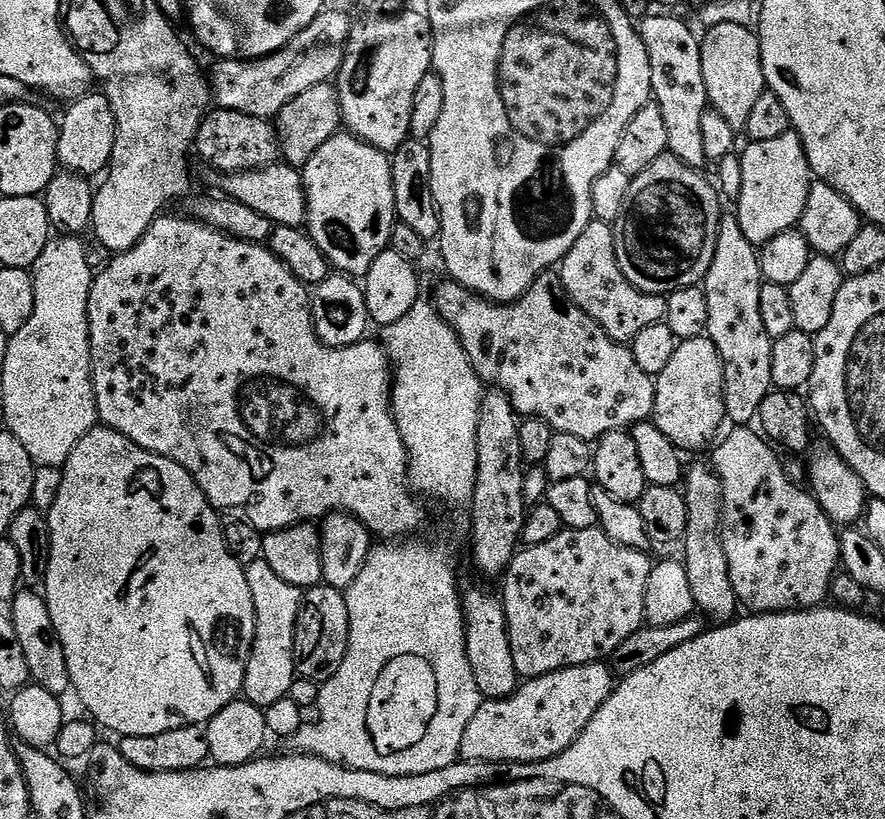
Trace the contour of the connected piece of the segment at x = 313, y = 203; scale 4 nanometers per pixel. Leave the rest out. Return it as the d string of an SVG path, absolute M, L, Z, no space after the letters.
M337 134L318 146L314 158L302 169L304 177L304 198L308 207L306 233L316 244L337 273L353 278L363 278L370 270L378 254L389 251L390 234L398 222L392 162L389 153L378 150L351 134Z

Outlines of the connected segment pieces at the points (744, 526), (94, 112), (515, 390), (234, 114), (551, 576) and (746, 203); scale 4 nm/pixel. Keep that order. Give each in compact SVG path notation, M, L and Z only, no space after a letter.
M736 426L731 429L733 432L711 449L711 467L714 469L716 477L720 479L720 542L722 550L726 556L726 562L730 566L730 582L734 586L734 594L741 605L748 607L747 611L752 614L763 614L765 612L804 612L808 608L819 608L829 599L831 590L831 580L838 569L840 563L840 537L837 525L820 508L819 502L811 491L799 488L794 481L788 477L788 472L784 469L784 464L780 461L781 453L759 431L748 426Z
M93 90L85 96L67 105L64 117L58 120L58 142L56 143L56 158L59 167L65 172L74 172L77 176L93 178L105 171L112 161L116 123L114 110L110 110L110 102L103 92Z
M549 270L543 272L541 276L532 283L532 289L512 304L493 304L491 300L486 300L483 296L476 295L476 293L471 292L469 288L463 288L462 285L455 282L447 283L448 284L440 284L436 288L434 303L438 314L456 332L456 336L460 339L460 345L466 350L466 358L470 358L470 362L480 376L481 381L493 389L506 393L512 403L512 408L516 411L517 417L545 420L548 425L552 427L553 433L574 434L574 438L582 438L589 442L599 440L600 437L606 435L607 432L632 430L635 424L640 424L643 420L647 421L649 417L651 417L652 411L654 410L654 398L656 397L655 379L646 375L646 373L638 367L638 362L634 362L634 354L632 353L631 347L610 339L602 330L602 326L598 326L598 322L591 320L573 300L569 300L559 275L557 275L555 271Z
M216 106L201 120L194 145L195 155L200 155L212 168L217 168L217 173L245 172L255 168L264 168L268 164L277 163L280 156L280 141L276 138L273 125L265 117L242 114L238 110L226 110Z
M600 527L587 528L586 530L574 530L573 528L561 530L554 538L550 538L550 542L542 542L533 548L525 547L523 550L517 551L513 556L512 561L508 564L507 572L503 573L502 581L504 580L504 592L502 591L502 603L504 606L504 613L506 614L506 626L508 627L508 637L510 638L510 654L514 654L514 666L516 667L516 675L520 678L531 678L533 676L545 676L551 672L557 672L563 668L573 668L574 666L582 666L583 664L594 664L603 661L605 658L611 657L614 650L618 650L618 646L622 646L622 642L626 642L626 638L630 638L630 634L634 634L640 628L645 627L646 621L644 619L644 603L646 602L646 578L650 578L652 573L653 561L647 560L644 557L645 553L638 548L627 548L618 542L614 542Z
M789 130L782 138L770 138L767 142L754 140L747 146L745 152L739 153L742 190L734 204L734 215L742 234L746 234L752 244L762 246L770 242L770 238L778 238L778 234L793 231L799 225L814 177L796 132Z

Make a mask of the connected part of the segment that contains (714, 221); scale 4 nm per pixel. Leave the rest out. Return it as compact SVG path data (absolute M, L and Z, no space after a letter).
M665 154L632 177L630 194L626 194L626 206L622 206L614 231L618 266L638 290L667 297L669 292L697 287L710 270L720 233L722 197L704 174Z

